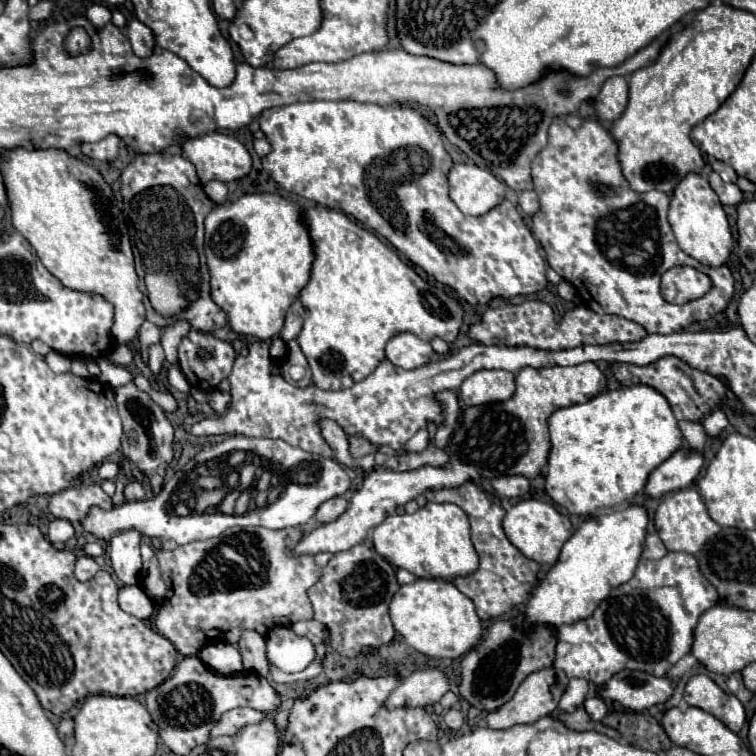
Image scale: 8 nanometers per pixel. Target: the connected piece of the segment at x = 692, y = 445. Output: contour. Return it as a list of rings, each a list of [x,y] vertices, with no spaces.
[[[682,420],[680,422],[680,430],[682,430],[684,440],[686,440],[686,446],[690,450],[700,452],[704,448],[708,436],[706,436],[706,432],[704,432],[704,428],[702,428],[700,422],[686,422],[686,420]]]

